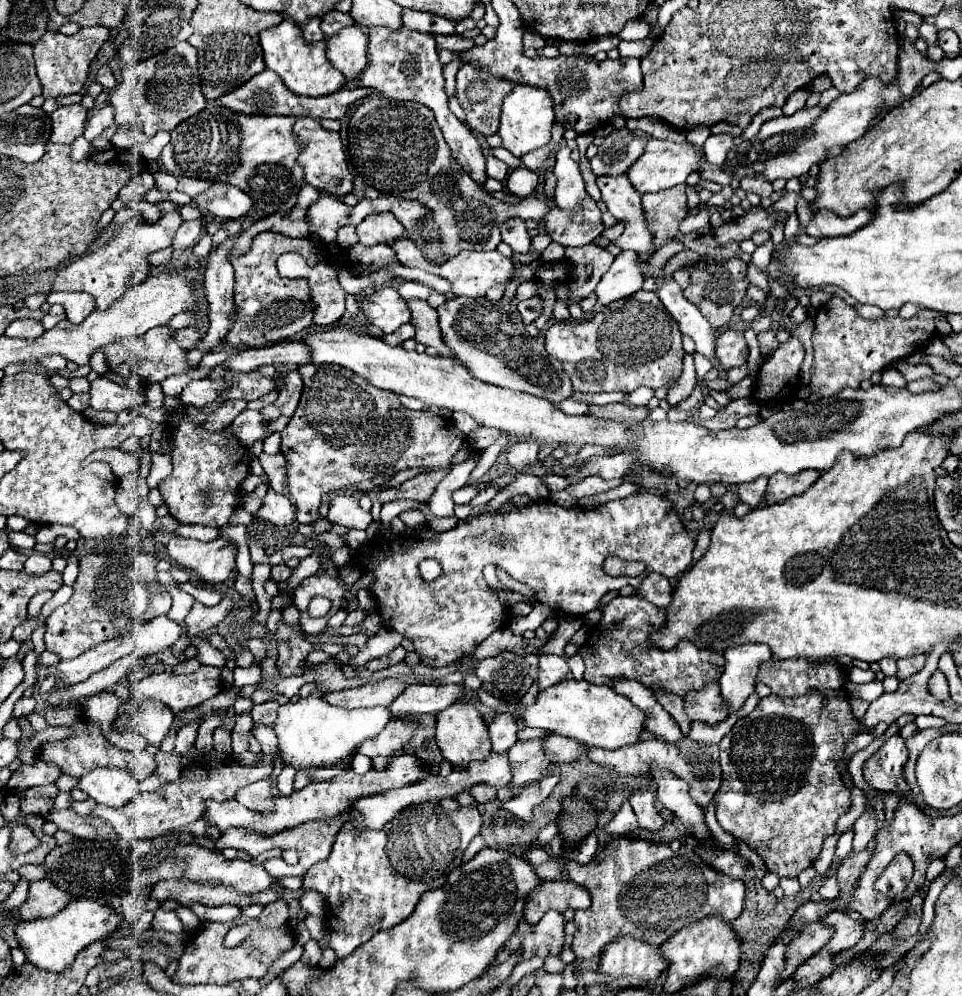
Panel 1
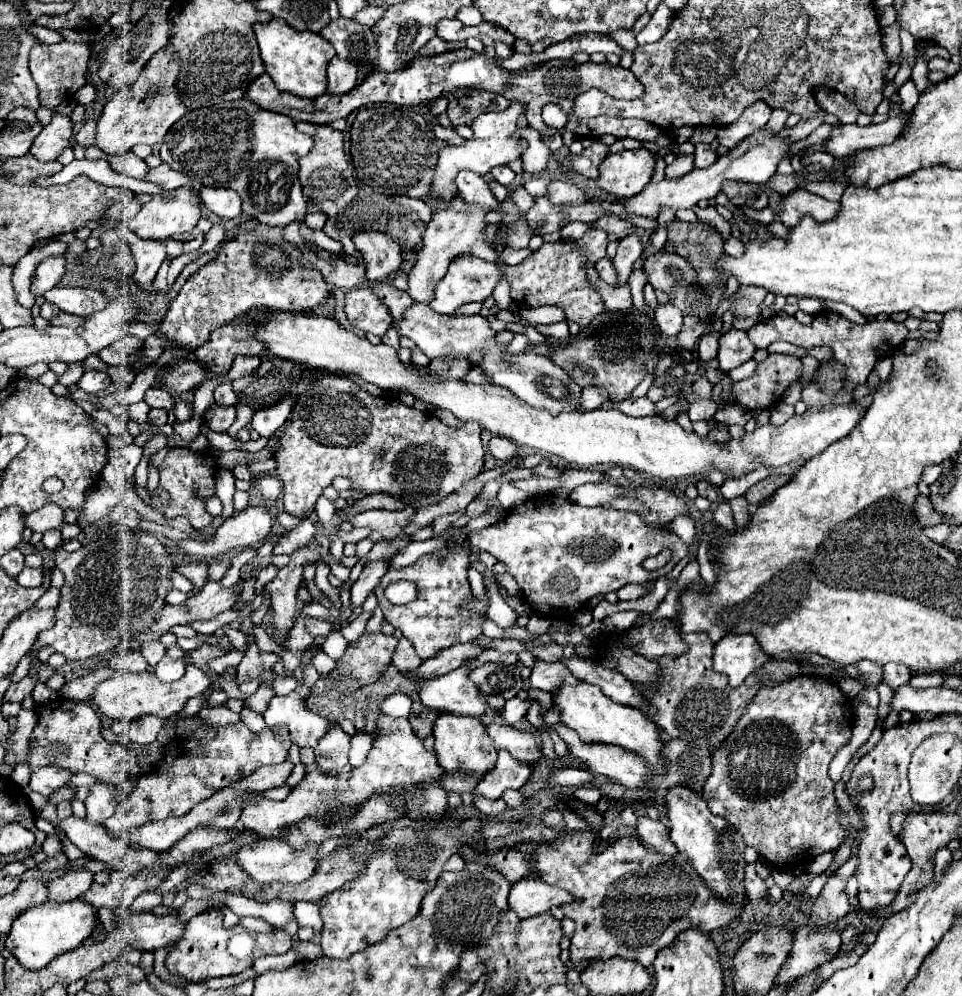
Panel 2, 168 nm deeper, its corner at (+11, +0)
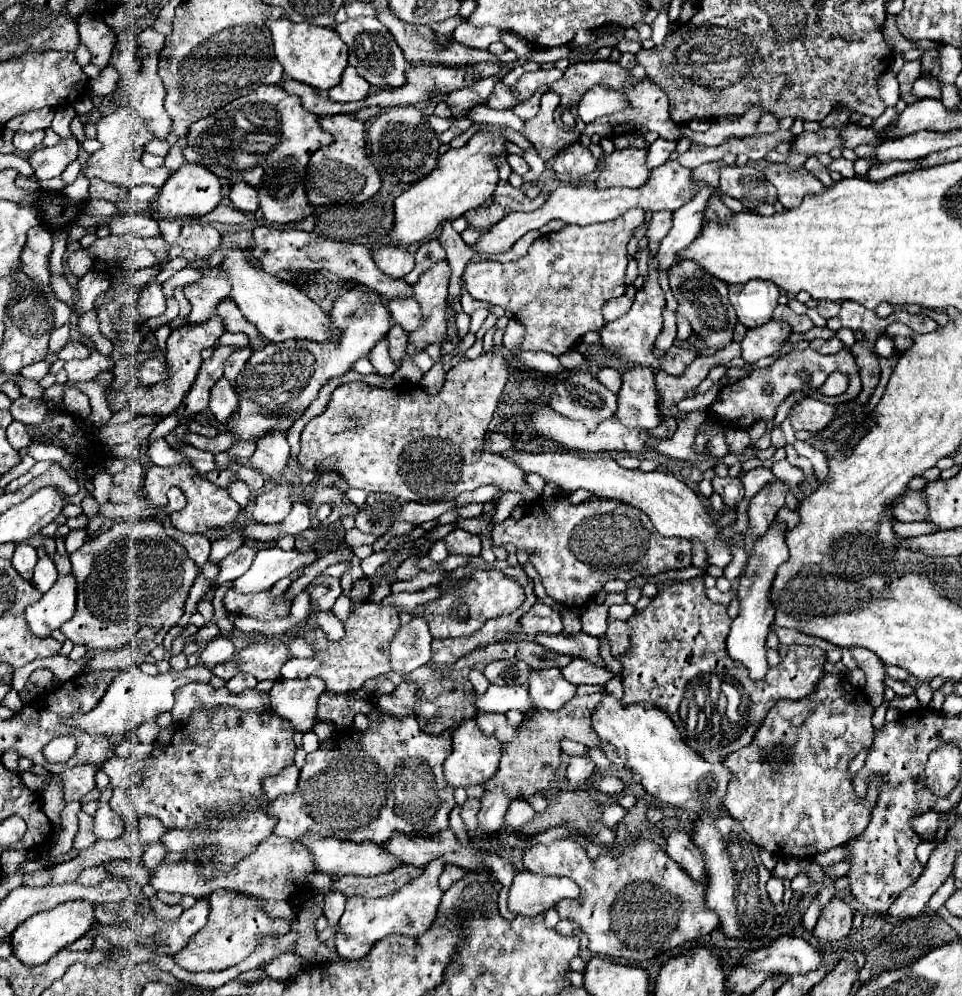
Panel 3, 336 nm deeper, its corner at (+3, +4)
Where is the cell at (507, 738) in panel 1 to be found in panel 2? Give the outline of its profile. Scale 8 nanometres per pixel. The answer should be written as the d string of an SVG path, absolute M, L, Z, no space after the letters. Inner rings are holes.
M511 698L511 700L507 700L507 704L505 704L505 710L501 712L501 718L503 718L503 722L505 724L515 724L515 722L519 722L525 714L527 714L527 710L529 710L529 706L531 706L531 700L529 698L525 698L525 700L521 700L521 698Z

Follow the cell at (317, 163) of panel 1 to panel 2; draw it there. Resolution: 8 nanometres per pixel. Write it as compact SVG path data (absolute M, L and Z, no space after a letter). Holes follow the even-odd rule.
M299 122L297 130L313 136L313 140L315 140L313 150L299 160L299 164L301 164L299 182L303 186L303 194L309 200L313 200L321 208L321 212L325 212L327 216L337 216L341 210L345 210L345 206L359 192L353 170L345 158L343 134L339 130L333 130L331 126L319 126L319 124L309 124L309 122Z

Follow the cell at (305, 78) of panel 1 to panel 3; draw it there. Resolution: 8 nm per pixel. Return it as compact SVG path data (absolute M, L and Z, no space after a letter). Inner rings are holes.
M287 18L269 20L267 28L271 30L275 58L281 62L289 78L309 84L317 90L331 90L337 86L337 82L341 82L341 72L347 66L347 46L341 42L333 28L321 28L309 22L295 24Z

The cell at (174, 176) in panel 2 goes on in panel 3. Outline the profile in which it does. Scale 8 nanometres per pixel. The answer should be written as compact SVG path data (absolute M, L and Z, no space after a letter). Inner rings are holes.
M121 106L117 108L113 114L103 116L97 124L97 140L103 144L101 150L97 150L95 154L91 154L91 158L87 160L87 178L101 178L119 186L141 186L141 184L151 184L155 188L161 188L173 172L164 165L158 167L158 170L149 170L141 164L141 154L147 142L155 140L155 136L149 132L147 122L135 114L133 106Z

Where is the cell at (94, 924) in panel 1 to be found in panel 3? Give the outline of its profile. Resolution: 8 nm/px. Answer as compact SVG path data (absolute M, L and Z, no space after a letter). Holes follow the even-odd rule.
M85 900L63 902L51 910L33 914L23 924L19 924L11 936L11 948L13 948L13 954L19 956L21 962L25 962L27 966L39 966L43 962L49 962L59 950L73 944L77 938L85 936L93 928L93 924L95 924L95 906L93 904L89 904Z

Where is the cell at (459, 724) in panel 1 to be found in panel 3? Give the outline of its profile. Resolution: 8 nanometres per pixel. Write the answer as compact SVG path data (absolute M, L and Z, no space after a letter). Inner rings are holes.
M475 718L461 720L459 726L451 730L451 738L453 738L453 752L445 760L445 780L451 786L467 788L467 786L475 786L475 784L485 784L489 778L493 778L493 774L499 768L501 750L503 750L503 744L497 738L485 736L479 730Z

